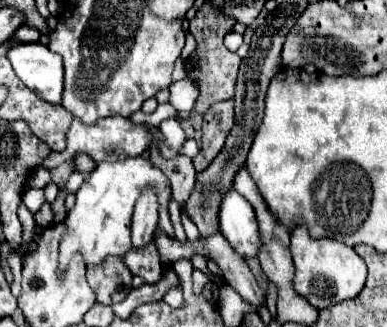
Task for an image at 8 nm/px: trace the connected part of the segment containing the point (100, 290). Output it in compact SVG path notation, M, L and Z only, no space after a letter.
M117 257L107 259L101 267L89 267L87 281L103 305L119 303L131 291L131 273Z

